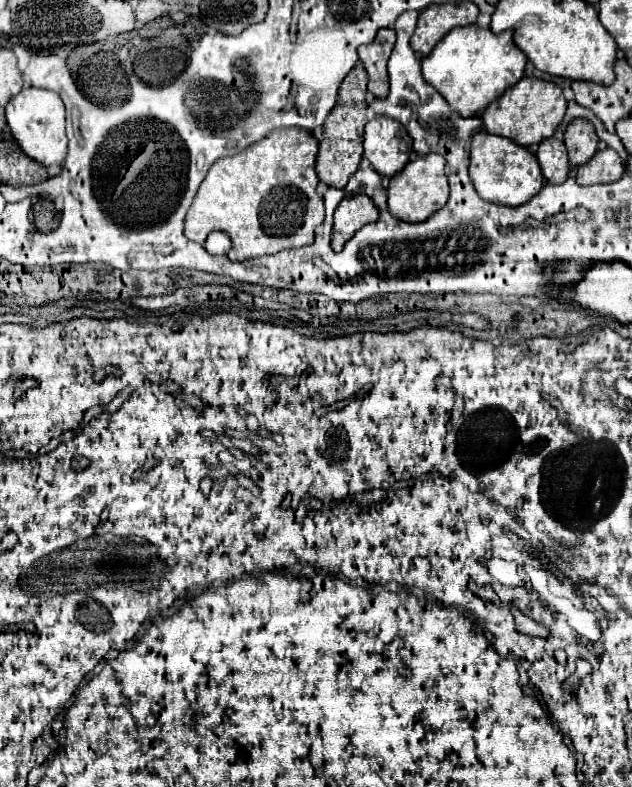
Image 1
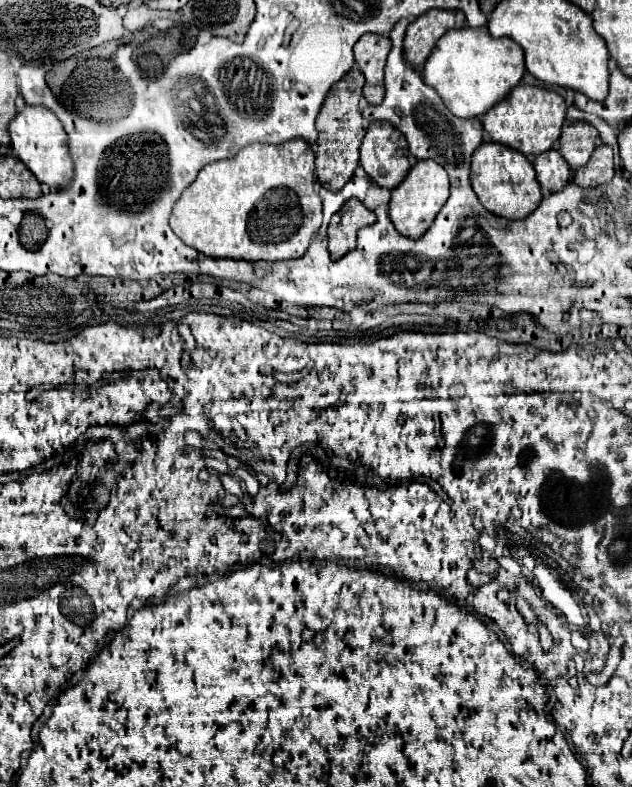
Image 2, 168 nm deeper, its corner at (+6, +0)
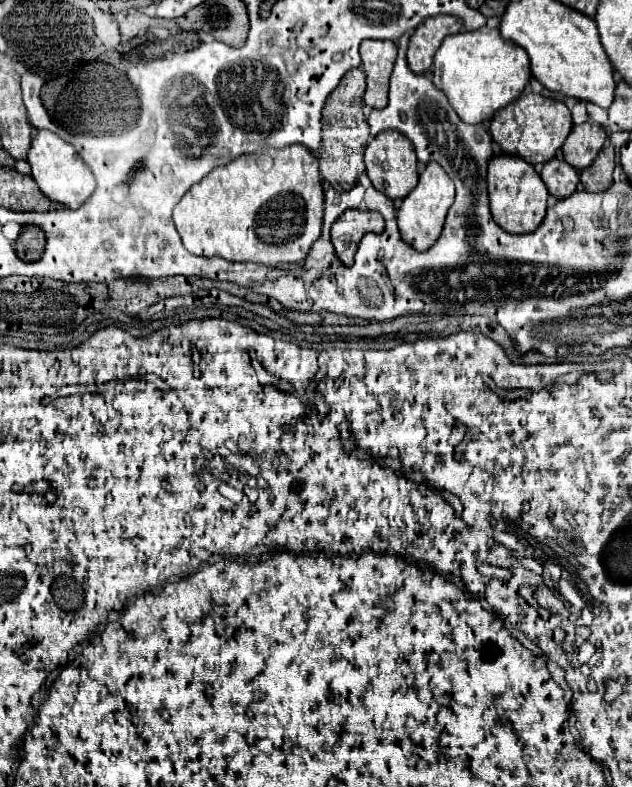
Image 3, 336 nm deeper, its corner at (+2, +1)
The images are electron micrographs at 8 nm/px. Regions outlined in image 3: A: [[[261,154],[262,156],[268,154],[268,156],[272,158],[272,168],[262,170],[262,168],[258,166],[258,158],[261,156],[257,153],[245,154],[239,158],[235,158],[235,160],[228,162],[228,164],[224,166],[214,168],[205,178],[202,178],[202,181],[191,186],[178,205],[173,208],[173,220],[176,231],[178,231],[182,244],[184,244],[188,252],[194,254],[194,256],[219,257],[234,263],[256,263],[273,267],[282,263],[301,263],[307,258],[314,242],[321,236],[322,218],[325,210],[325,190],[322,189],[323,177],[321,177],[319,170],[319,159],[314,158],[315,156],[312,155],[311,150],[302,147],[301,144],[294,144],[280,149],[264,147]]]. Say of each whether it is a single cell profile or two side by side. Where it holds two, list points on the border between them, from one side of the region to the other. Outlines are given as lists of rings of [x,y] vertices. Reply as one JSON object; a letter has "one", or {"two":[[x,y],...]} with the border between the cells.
{"A":"one"}

